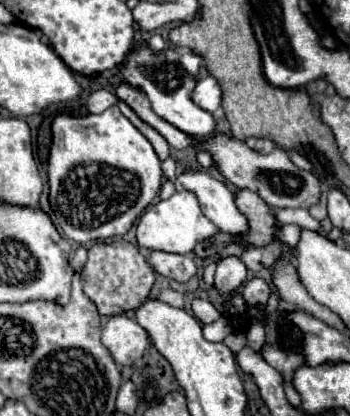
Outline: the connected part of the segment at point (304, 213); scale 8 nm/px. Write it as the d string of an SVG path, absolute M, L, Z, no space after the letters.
M282 208L278 212L278 224L284 226L284 224L298 224L302 228L308 228L308 230L320 230L320 222L314 220L308 210L302 210L302 208Z

